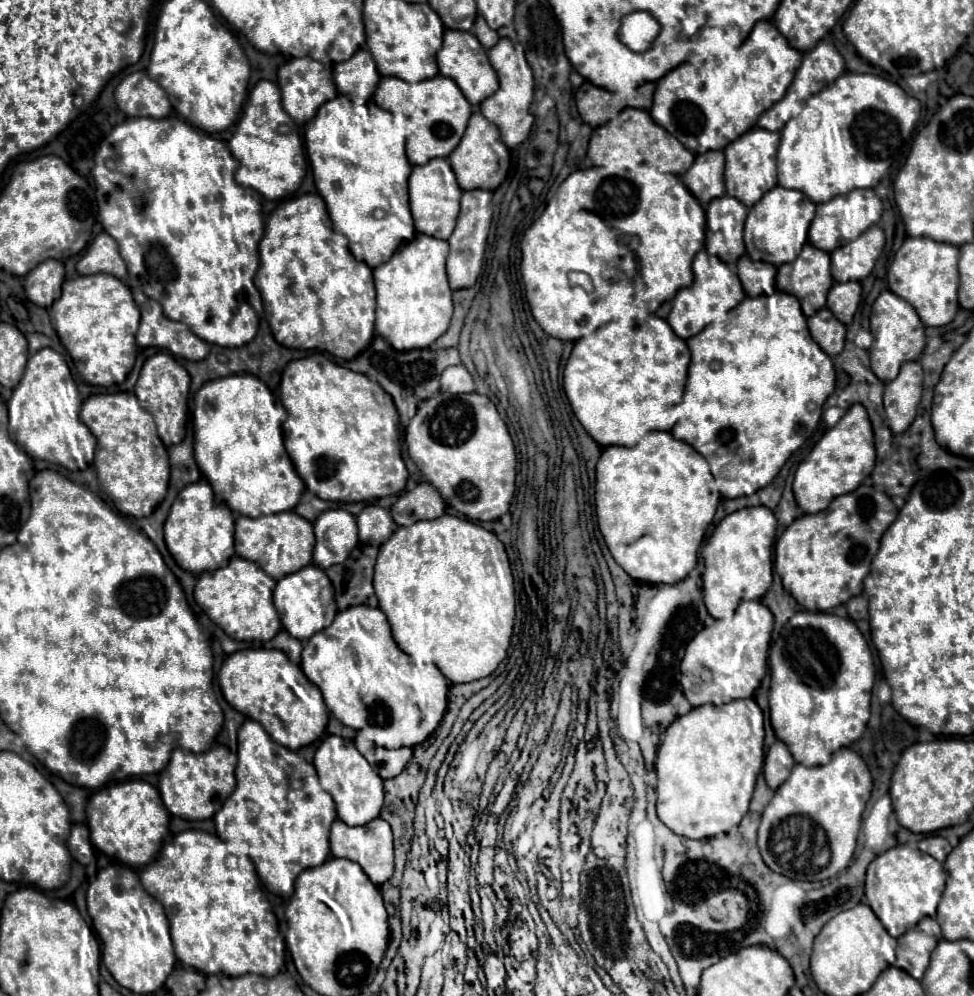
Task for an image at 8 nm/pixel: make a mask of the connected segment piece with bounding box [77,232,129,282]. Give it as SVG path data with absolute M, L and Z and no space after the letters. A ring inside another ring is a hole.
M101 232L99 236L95 236L91 240L83 258L77 264L77 272L79 274L105 272L105 274L117 276L123 282L127 282L127 278L129 278L127 266L125 266L121 254L119 254L117 242L107 232Z

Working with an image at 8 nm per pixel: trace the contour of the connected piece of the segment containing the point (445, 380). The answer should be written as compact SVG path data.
M463 364L459 366L449 366L443 374L441 374L441 392L449 392L449 394L465 394L465 392L473 392L475 384L471 374L467 372L467 368Z

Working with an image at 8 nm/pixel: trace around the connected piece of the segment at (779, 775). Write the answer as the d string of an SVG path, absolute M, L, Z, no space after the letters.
M777 740L769 748L767 758L765 758L765 766L763 766L763 774L765 774L765 780L767 780L769 788L771 790L777 790L787 780L787 776L793 770L793 766L795 766L795 760L789 754L787 746Z

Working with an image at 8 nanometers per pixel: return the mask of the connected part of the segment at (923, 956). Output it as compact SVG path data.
M925 917L916 927L899 938L895 966L911 974L915 980L921 980L929 966L929 956L941 940L941 929L931 917Z

